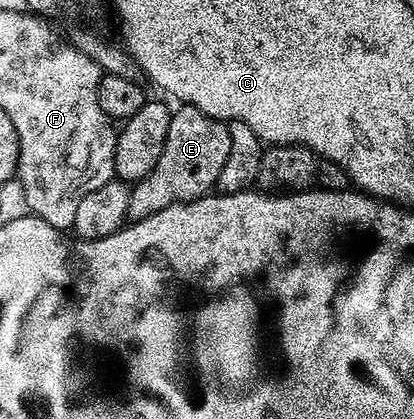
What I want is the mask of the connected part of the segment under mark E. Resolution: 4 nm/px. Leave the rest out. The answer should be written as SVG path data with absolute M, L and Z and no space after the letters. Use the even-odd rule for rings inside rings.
M181 104L179 108L180 110L177 108L173 112L168 124L166 143L162 143L162 155L158 155L158 163L154 163L152 170L141 181L131 186L126 216L129 222L141 221L171 205L182 205L185 201L203 197L217 184L220 165L226 162L226 157L230 153L230 135L227 124L219 117L206 115L190 104Z

